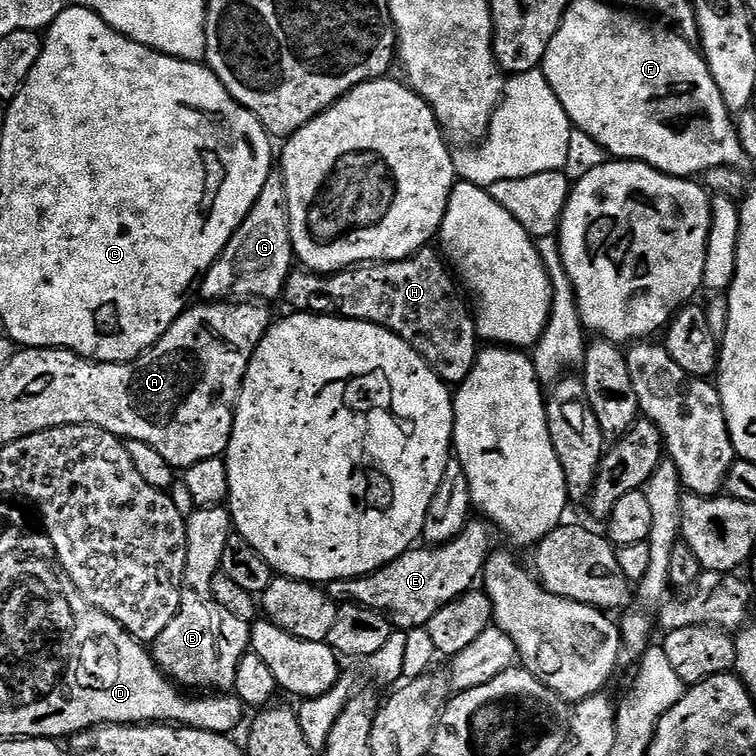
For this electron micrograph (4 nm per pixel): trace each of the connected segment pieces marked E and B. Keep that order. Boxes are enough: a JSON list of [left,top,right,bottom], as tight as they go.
[[327,519,494,629],[150,507,252,694]]

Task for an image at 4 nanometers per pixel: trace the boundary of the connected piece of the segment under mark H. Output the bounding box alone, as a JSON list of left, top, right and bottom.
[282,250,478,386]

